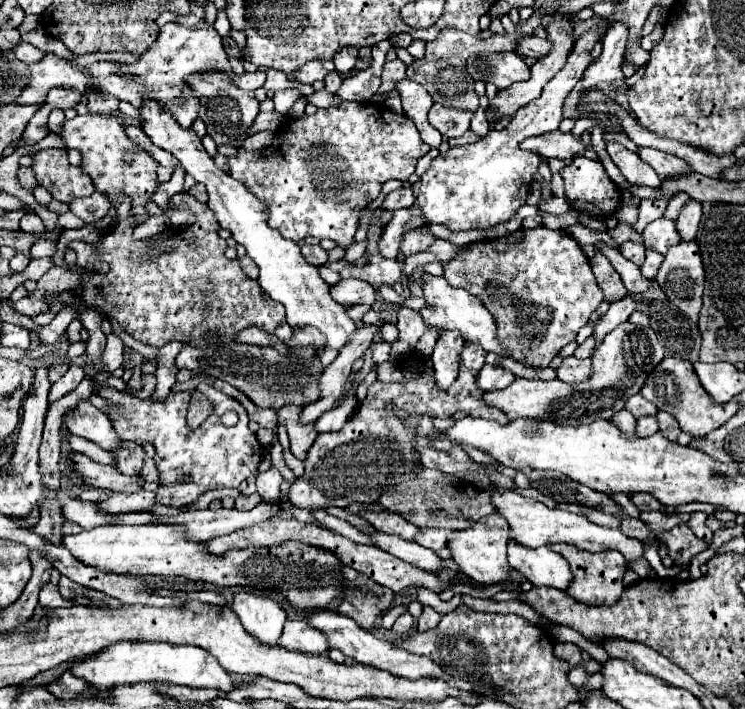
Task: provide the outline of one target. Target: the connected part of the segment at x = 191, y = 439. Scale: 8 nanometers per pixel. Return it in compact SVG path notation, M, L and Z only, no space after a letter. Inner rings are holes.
M199 384L197 386L199 392L203 392L205 396L209 396L209 402L213 406L209 418L197 428L197 430L189 430L187 422L185 422L185 410L191 398L191 392L177 392L177 394L169 394L163 402L153 402L153 400L141 400L137 396L119 392L111 386L103 386L99 390L99 396L103 396L105 400L113 402L119 406L119 410L111 416L113 420L113 428L117 432L117 436L121 440L127 442L151 442L155 446L155 464L157 468L163 472L161 476L161 486L155 494L157 494L157 502L159 504L169 504L169 506L187 506L191 502L197 500L199 494L207 492L209 488L237 488L245 478L253 476L257 472L259 462L263 460L263 452L265 448L257 442L255 434L247 428L247 414L245 408L231 396L215 390L211 384ZM227 410L233 410L239 414L239 422L233 428L225 428L219 418L221 414L225 414ZM183 474L189 474L189 482L181 482Z

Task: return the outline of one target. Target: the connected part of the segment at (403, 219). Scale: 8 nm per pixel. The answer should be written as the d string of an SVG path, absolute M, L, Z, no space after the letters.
M415 206L405 208L405 210L393 210L393 218L385 226L385 232L379 240L379 250L385 258L395 258L399 254L399 244L401 244L405 230L407 230L407 224L411 220L415 220L417 216L419 216L419 210Z

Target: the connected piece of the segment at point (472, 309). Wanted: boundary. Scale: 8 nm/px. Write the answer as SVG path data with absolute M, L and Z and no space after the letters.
M417 266L411 274L411 278L423 288L423 294L427 298L427 304L425 308L421 310L421 316L425 320L425 324L429 326L439 326L439 328L445 328L445 330L457 330L461 332L461 336L467 340L467 342L473 342L473 344L479 344L483 350L487 352L495 352L495 354L501 354L501 356L507 356L507 352L499 346L497 342L497 326L495 326L495 320L493 316L487 312L487 308L481 304L481 300L477 300L473 294L465 292L465 290L459 290L459 288L453 288L449 286L449 282L443 278L443 276L431 276L431 274L425 274L423 272L423 266Z

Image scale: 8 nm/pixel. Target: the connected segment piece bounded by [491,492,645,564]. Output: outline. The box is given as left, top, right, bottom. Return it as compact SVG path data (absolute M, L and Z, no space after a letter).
M505 492L505 494L493 494L493 506L497 508L497 512L501 516L507 518L509 526L511 526L511 536L529 546L529 548L539 548L541 544L555 544L555 542L565 542L565 544L573 544L579 550L589 550L589 552L601 552L601 550L619 550L627 564L631 564L633 560L641 558L645 554L645 546L643 542L629 538L621 532L621 528L607 528L607 526L597 526L591 520L587 520L587 516L583 514L573 514L561 508L547 508L543 502L537 502L533 498L523 498L515 492Z

